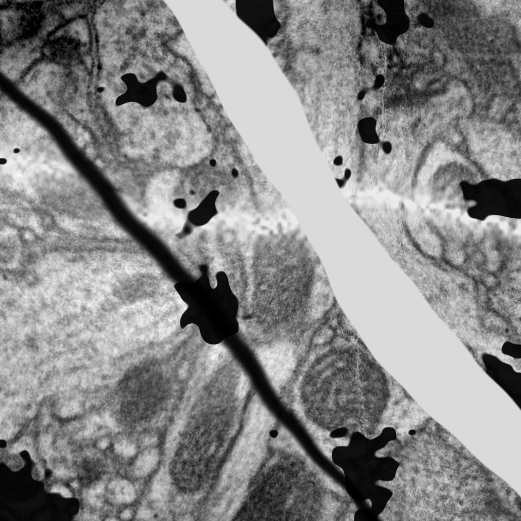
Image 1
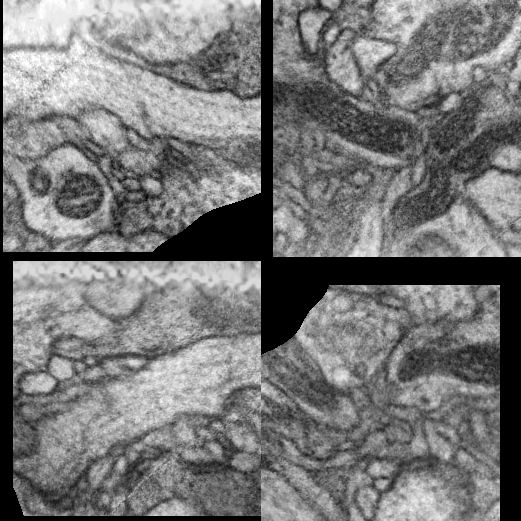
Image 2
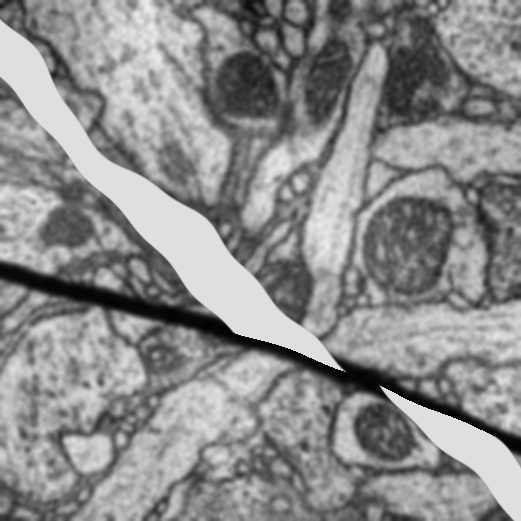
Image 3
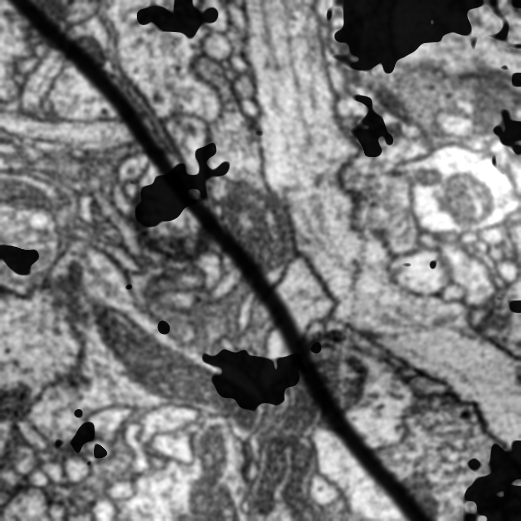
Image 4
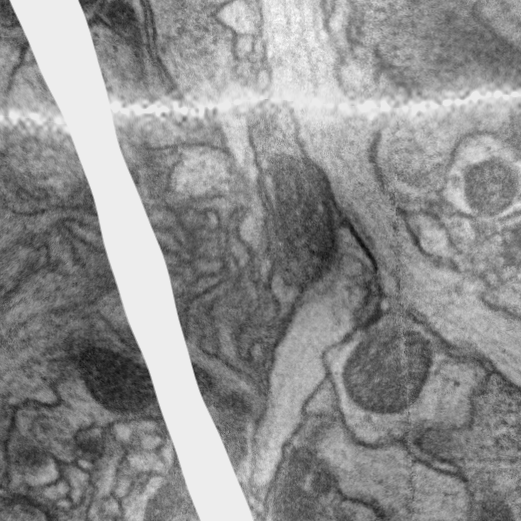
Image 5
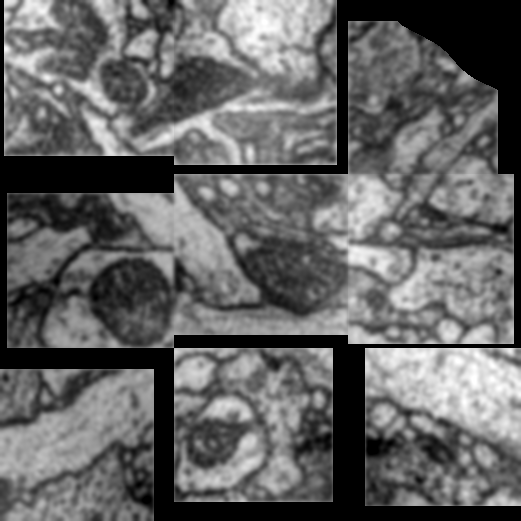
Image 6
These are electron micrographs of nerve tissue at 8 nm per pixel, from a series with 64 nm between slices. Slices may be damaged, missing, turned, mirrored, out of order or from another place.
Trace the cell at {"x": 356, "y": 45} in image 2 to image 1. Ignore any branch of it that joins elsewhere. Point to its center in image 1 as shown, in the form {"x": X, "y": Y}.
{"x": 121, "y": 493}

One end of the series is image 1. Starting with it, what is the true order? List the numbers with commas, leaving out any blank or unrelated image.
1, 3, 5, 6, 4, 2

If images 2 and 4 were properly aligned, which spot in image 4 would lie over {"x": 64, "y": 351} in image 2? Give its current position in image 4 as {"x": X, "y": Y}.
{"x": 204, "y": 61}

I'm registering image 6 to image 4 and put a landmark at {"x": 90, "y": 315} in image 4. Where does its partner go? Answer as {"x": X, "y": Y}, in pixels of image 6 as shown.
{"x": 265, "y": 72}

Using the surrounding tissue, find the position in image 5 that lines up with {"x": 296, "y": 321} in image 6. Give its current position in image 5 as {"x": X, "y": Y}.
{"x": 334, "y": 178}

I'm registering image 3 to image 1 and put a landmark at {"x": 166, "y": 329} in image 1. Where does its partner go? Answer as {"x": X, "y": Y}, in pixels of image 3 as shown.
{"x": 220, "y": 144}

